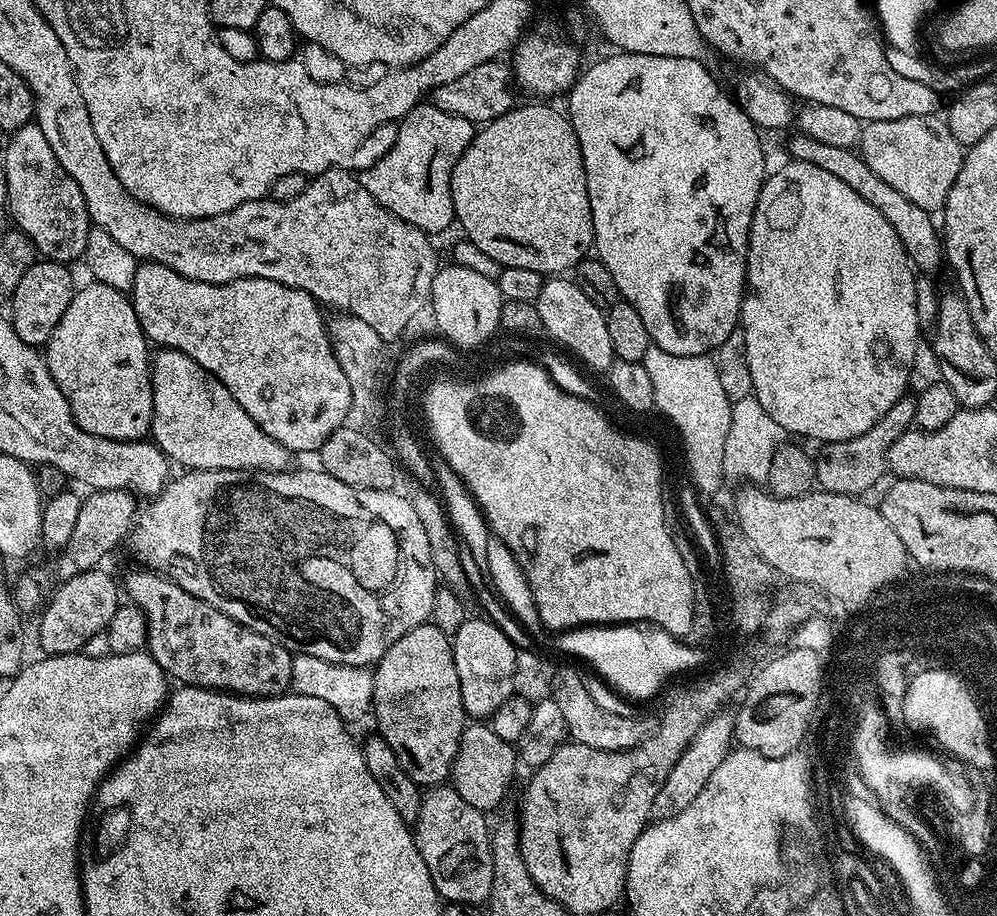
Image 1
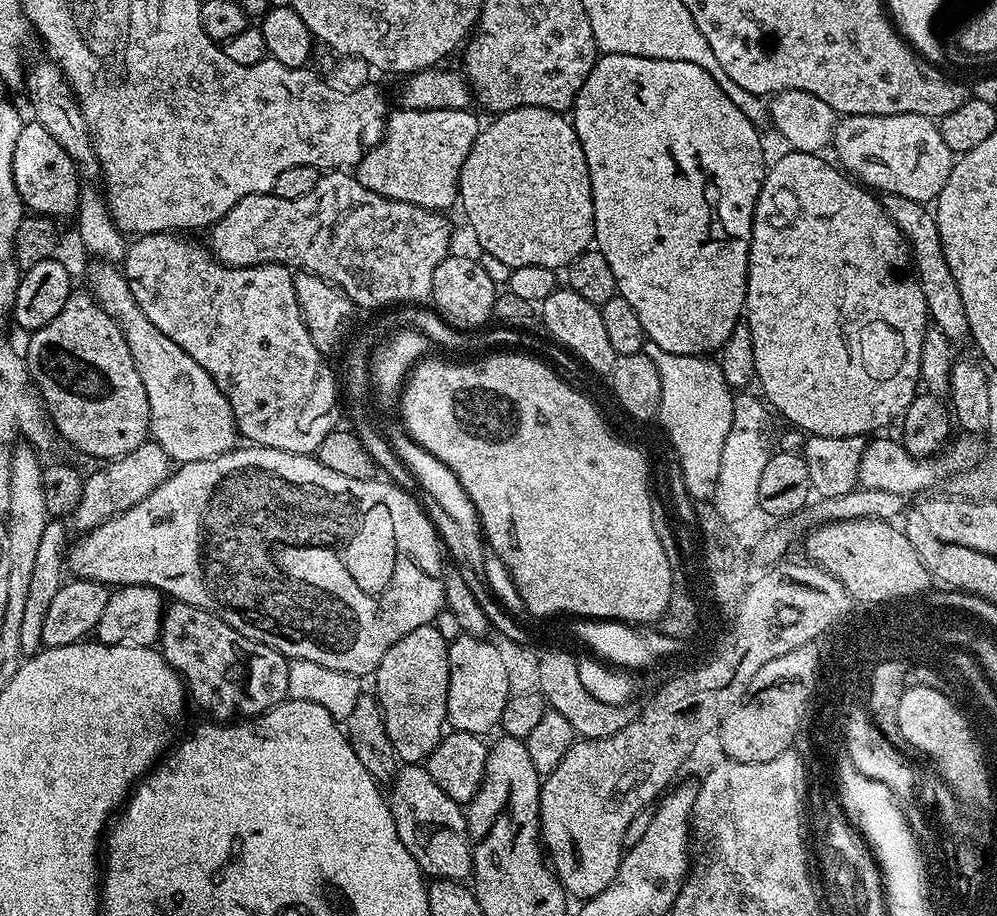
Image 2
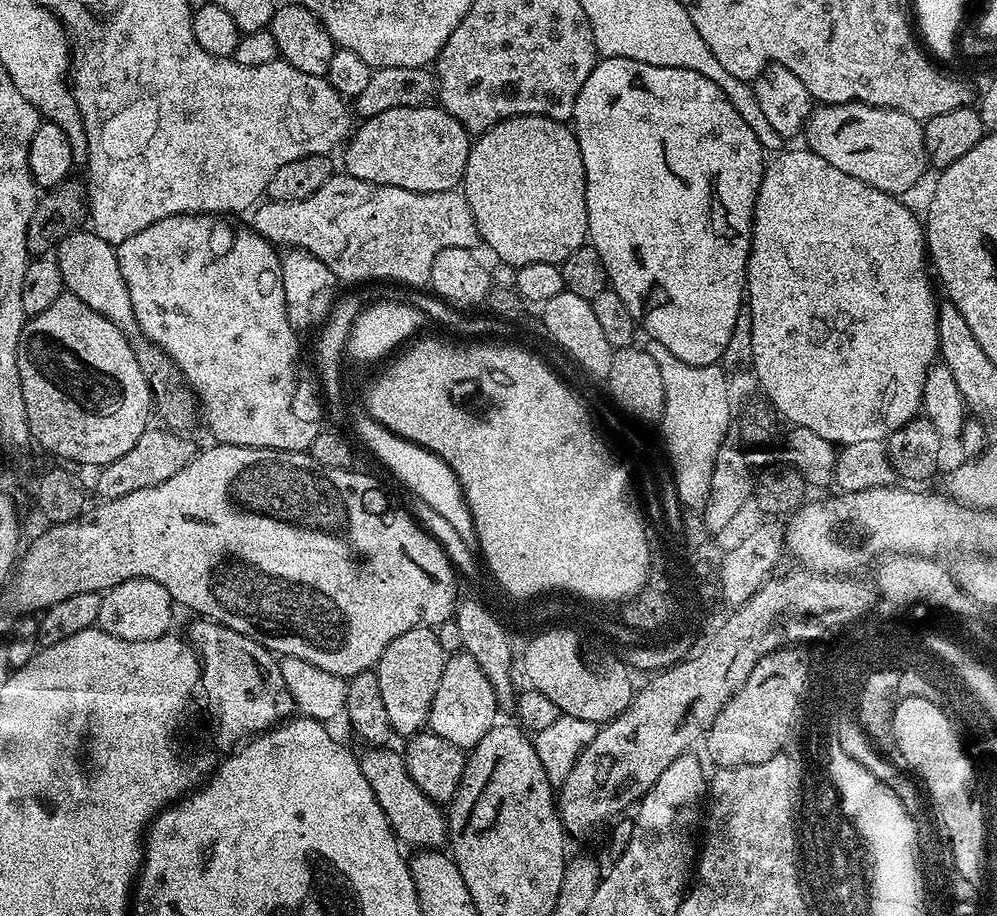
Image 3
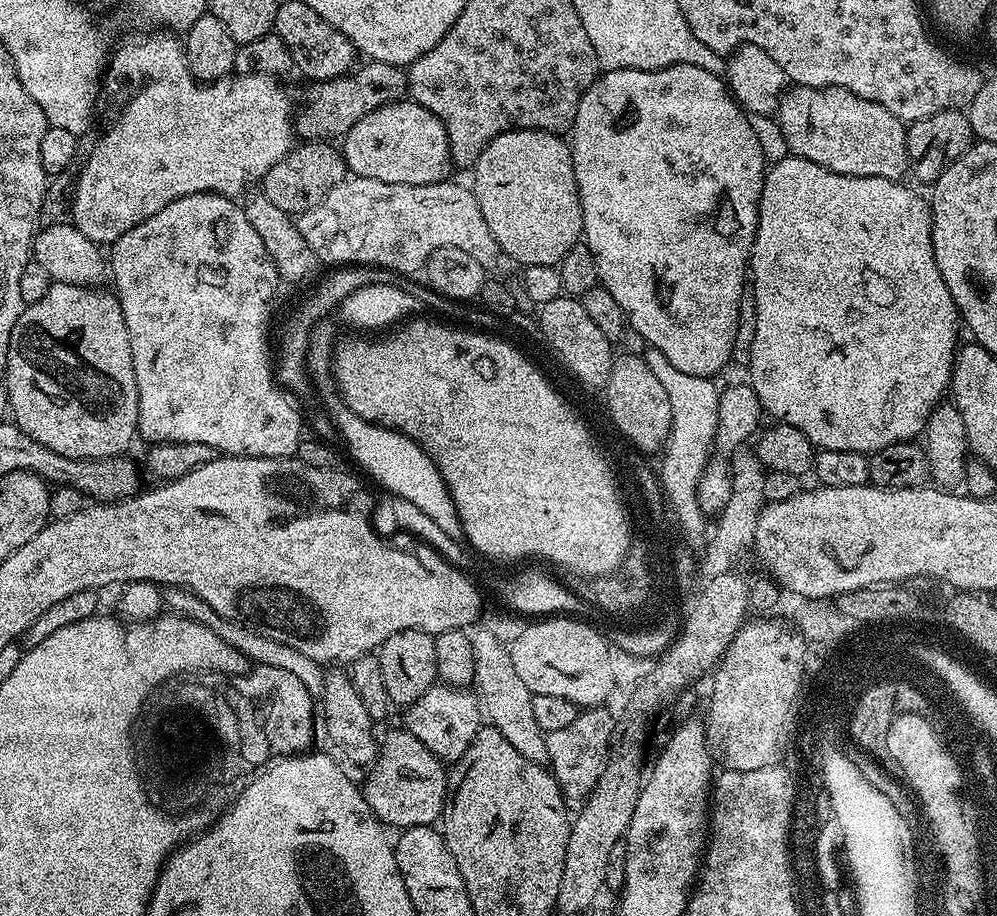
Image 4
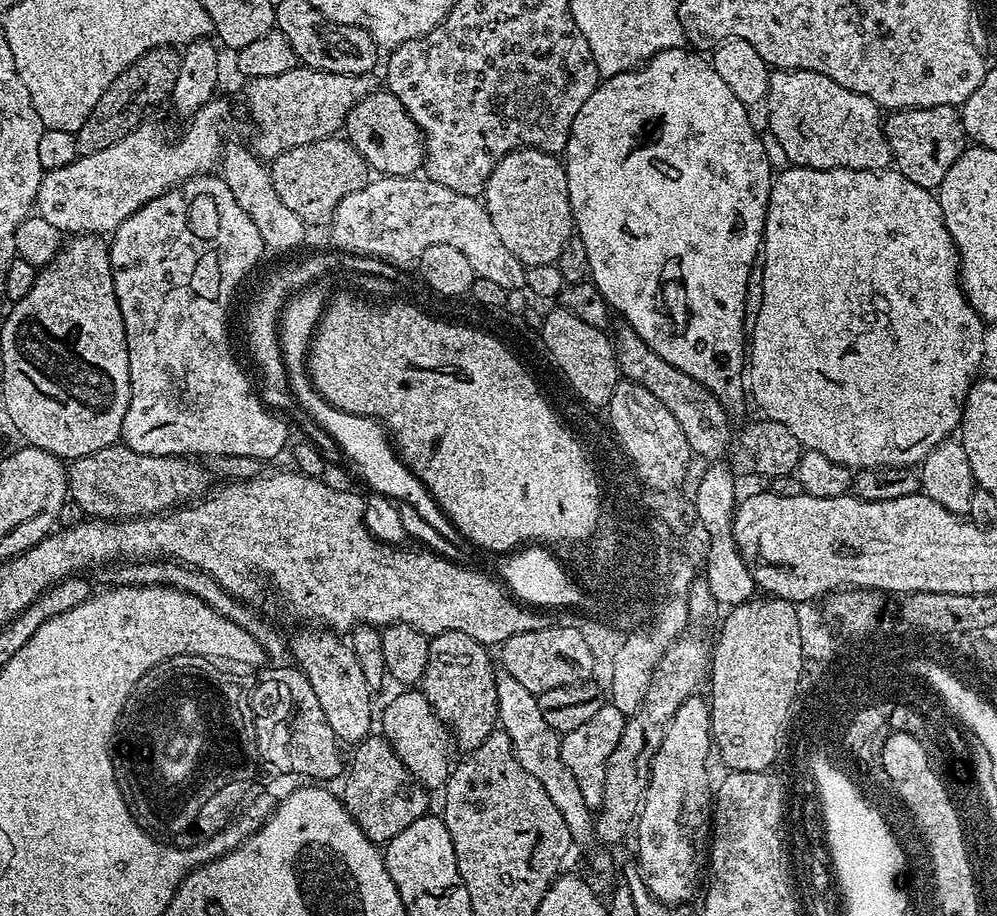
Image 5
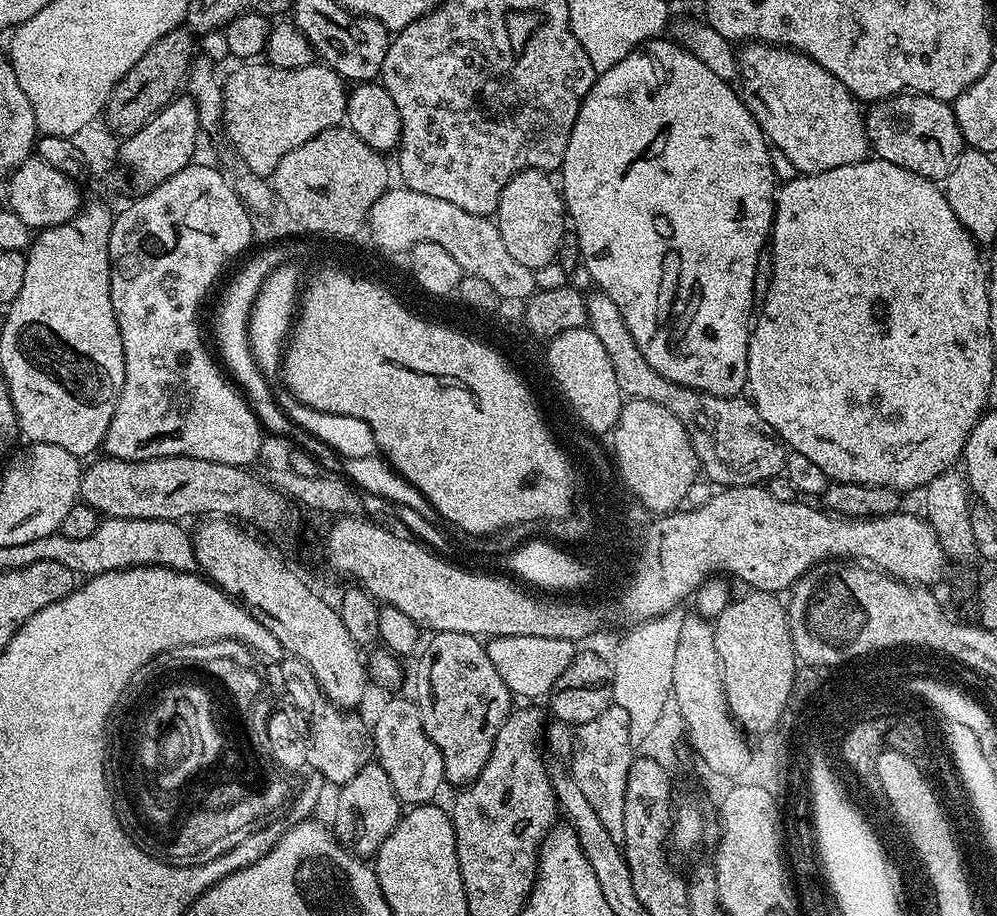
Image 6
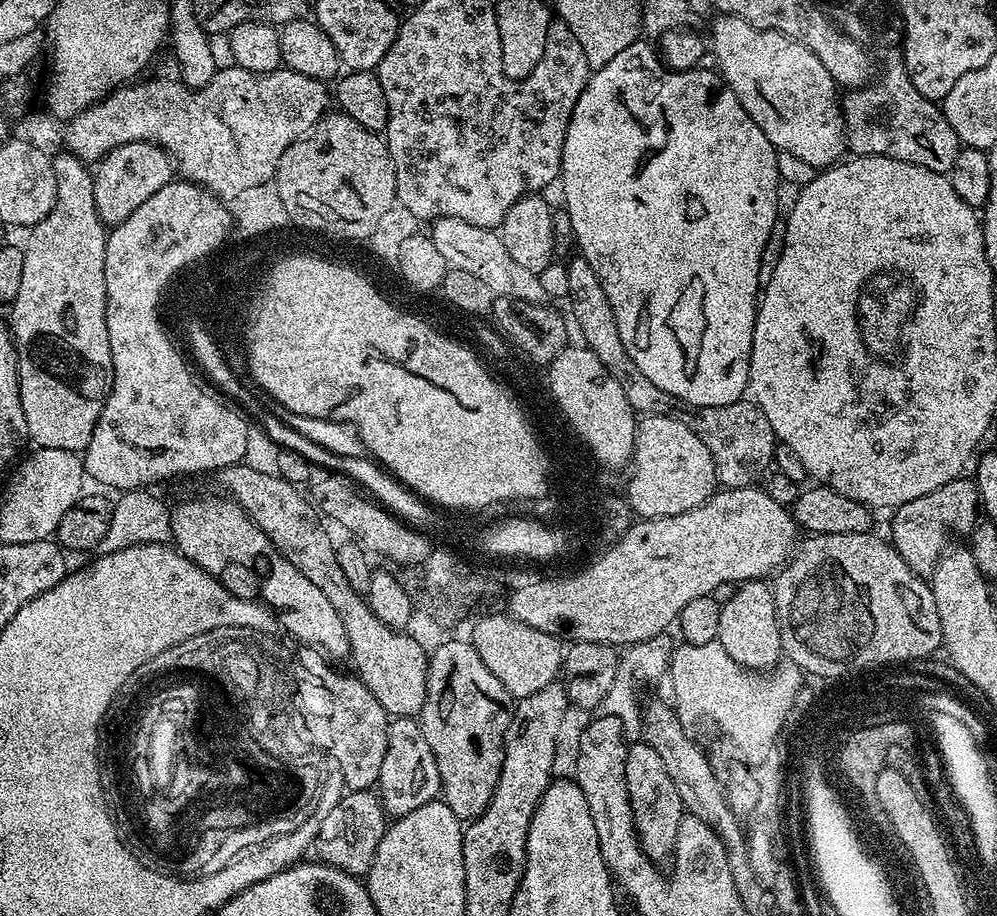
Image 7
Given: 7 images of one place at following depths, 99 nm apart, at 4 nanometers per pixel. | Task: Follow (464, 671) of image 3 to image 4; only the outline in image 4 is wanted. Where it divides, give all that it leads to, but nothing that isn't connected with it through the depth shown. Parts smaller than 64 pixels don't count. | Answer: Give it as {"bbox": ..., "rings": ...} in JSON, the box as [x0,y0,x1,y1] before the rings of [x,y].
{"bbox":[402,682,482,766],"rings":[[[437,682],[418,698],[418,702],[407,705],[408,712],[402,720],[403,727],[407,728],[426,750],[430,750],[445,765],[451,766],[466,754],[470,742],[474,742],[476,733],[480,731],[482,724],[482,709],[480,701],[472,690],[454,688],[450,684]]]}

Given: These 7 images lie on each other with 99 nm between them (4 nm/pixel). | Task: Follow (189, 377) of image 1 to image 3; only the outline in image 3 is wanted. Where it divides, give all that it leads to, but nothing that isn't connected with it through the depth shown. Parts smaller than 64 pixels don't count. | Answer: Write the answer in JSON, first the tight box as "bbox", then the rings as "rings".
{"bbox":[54,230,198,430],"rings":[[[91,230],[71,232],[62,243],[56,245],[54,259],[62,270],[65,289],[82,302],[86,302],[90,310],[98,310],[102,318],[114,322],[114,326],[118,326],[118,330],[122,330],[122,334],[130,342],[134,358],[138,358],[138,366],[142,366],[142,374],[146,374],[148,385],[152,387],[155,411],[165,420],[161,421],[169,429],[188,430],[184,428],[191,426],[192,418],[198,412],[193,393],[185,388],[185,381],[172,360],[141,334],[138,318],[134,318],[134,306],[130,306],[126,278],[122,278],[122,269],[118,267],[114,245],[98,238],[98,234]]]}

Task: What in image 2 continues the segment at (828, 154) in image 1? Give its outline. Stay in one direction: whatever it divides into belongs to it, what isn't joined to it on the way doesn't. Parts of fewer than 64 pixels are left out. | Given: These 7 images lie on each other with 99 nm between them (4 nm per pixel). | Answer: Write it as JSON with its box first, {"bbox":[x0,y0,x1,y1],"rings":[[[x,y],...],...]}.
{"bbox":[882,194,968,342],"rings":[[[887,194],[882,200],[884,212],[898,226],[898,230],[908,243],[908,251],[912,254],[912,267],[916,281],[920,284],[922,298],[926,298],[929,321],[942,329],[946,338],[953,342],[967,341],[968,323],[966,322],[966,305],[962,303],[962,294],[958,294],[958,282],[954,282],[954,274],[950,274],[950,266],[946,266],[946,258],[942,254],[942,238],[938,238],[938,222],[933,209],[926,204],[919,204],[910,198],[902,198],[898,194]]]}

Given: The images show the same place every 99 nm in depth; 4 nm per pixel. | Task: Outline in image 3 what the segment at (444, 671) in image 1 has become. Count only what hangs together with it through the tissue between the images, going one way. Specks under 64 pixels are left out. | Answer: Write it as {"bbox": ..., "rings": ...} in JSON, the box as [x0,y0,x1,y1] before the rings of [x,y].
{"bbox":[374,628,446,738],"rings":[[[411,628],[406,634],[398,634],[398,638],[386,646],[374,671],[382,690],[386,715],[397,737],[411,738],[427,725],[430,702],[434,702],[434,690],[438,690],[438,682],[442,682],[445,659],[446,653],[436,637],[436,628]]]}

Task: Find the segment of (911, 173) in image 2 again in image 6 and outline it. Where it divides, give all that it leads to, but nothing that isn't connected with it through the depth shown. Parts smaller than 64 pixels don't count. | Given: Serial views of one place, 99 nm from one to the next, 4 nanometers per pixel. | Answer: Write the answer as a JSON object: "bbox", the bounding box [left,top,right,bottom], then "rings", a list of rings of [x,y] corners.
{"bbox":[738,42,870,173],"rings":[[[759,42],[745,43],[739,49],[738,59],[740,61],[738,80],[739,83],[744,83],[744,88],[742,87],[744,105],[748,107],[750,114],[758,122],[758,126],[763,130],[769,145],[772,148],[782,150],[782,154],[786,154],[786,158],[790,158],[790,162],[794,162],[797,173],[825,172],[826,170],[834,170],[838,166],[850,166],[854,162],[869,159],[870,149],[868,147],[868,135],[864,125],[864,112],[862,111],[861,101],[857,100],[850,90],[846,90],[846,86],[842,86],[842,82],[838,82],[838,78],[834,78],[834,74],[830,74],[830,70],[818,66],[818,62],[814,62],[809,56],[802,55],[801,52],[793,52],[791,48],[782,48],[774,44],[761,44]]]}

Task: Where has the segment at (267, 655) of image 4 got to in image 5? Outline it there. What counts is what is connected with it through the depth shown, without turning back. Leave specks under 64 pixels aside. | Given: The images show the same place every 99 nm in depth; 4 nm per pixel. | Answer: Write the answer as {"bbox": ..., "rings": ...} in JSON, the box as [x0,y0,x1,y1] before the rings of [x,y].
{"bbox":[104,560,289,662],"rings":[[[142,560],[121,563],[119,566],[105,571],[104,574],[105,585],[108,586],[123,586],[126,584],[166,586],[167,588],[194,594],[194,598],[202,598],[202,602],[206,602],[206,606],[218,610],[218,614],[222,614],[222,618],[230,618],[230,622],[234,622],[234,626],[239,626],[242,630],[246,630],[246,634],[250,634],[262,646],[262,650],[266,650],[269,661],[284,662],[289,659],[289,641],[280,637],[279,630],[270,621],[263,620],[252,609],[253,605],[251,603],[239,600],[234,594],[222,590],[222,586],[218,582],[214,582],[214,578],[210,578],[210,574],[206,574],[202,570],[192,568],[188,564],[182,564],[178,560]]]}

